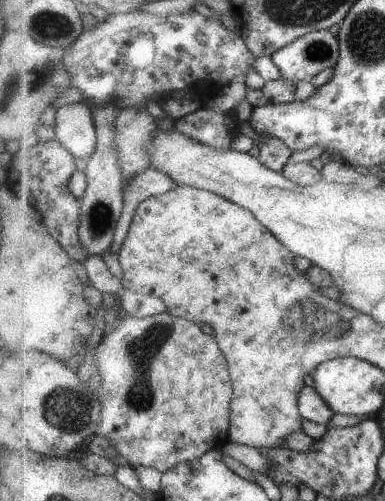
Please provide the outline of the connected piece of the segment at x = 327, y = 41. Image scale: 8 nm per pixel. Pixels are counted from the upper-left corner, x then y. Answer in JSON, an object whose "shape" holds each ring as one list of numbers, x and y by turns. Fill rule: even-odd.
{"shape":[[330,29,313,31,271,54,283,78,293,82,309,81,321,70,334,68,340,58,338,36]]}

